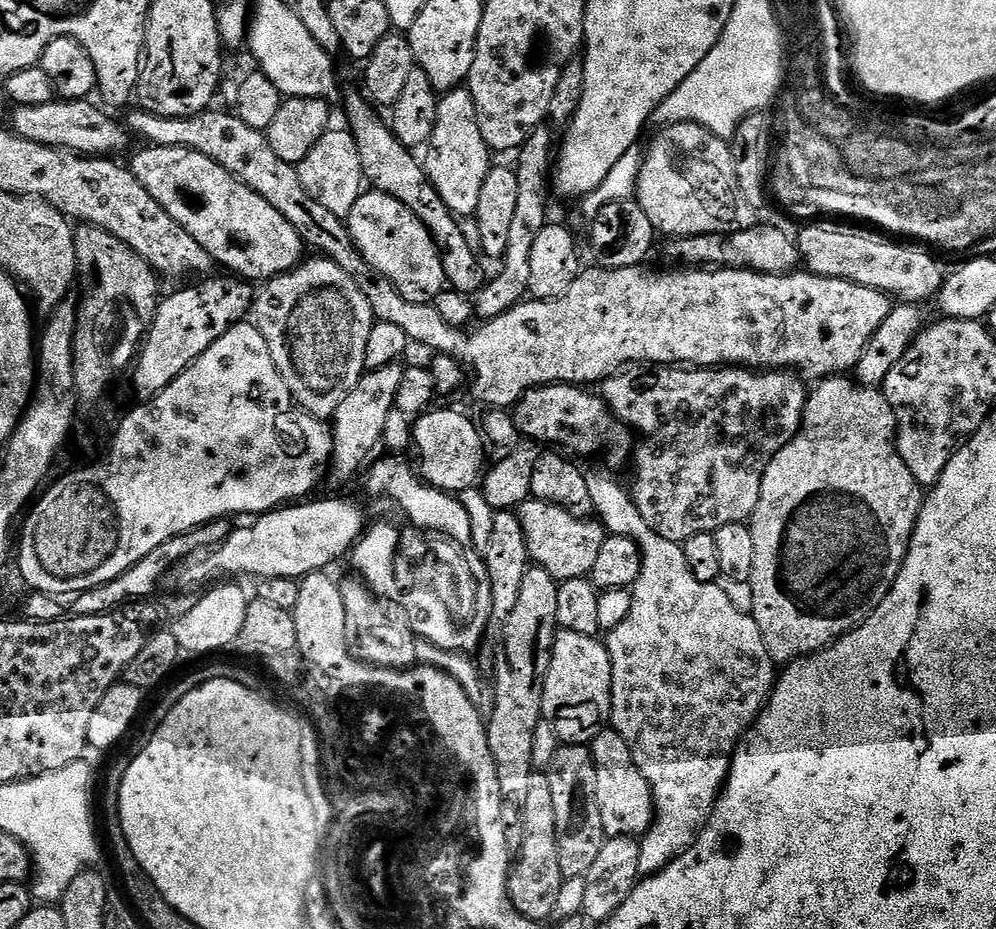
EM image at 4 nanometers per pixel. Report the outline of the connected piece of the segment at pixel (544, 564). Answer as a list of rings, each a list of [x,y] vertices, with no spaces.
[[[535,498],[523,500],[519,508],[515,509],[515,514],[522,524],[522,534],[526,534],[528,559],[535,567],[546,570],[546,574],[558,582],[591,577],[594,562],[606,539],[604,525],[599,520],[577,518],[560,506]]]

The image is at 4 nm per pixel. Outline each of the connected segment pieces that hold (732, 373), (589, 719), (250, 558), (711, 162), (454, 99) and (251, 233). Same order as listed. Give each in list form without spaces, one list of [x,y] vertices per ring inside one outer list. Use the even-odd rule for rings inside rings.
[[[636,366],[631,370],[621,370],[609,376],[602,384],[604,403],[611,408],[617,420],[628,425],[629,429],[644,435],[644,441],[637,443],[634,455],[630,460],[632,468],[632,484],[630,491],[632,501],[638,506],[638,514],[646,518],[650,530],[662,534],[662,538],[670,538],[670,542],[684,545],[694,534],[715,534],[722,526],[742,524],[751,521],[754,510],[758,506],[758,498],[762,494],[762,478],[766,466],[776,457],[778,450],[786,446],[798,434],[800,424],[804,421],[804,402],[806,399],[805,381],[792,370],[753,370],[739,366],[721,366],[718,368],[691,368],[688,366]]]
[[[564,629],[557,631],[551,664],[543,684],[542,708],[543,719],[553,725],[561,743],[587,745],[607,725],[612,713],[612,680],[613,668],[610,666],[608,648],[601,639]]]
[[[316,499],[273,508],[255,517],[249,528],[229,531],[228,537],[215,548],[189,556],[178,568],[183,587],[192,590],[197,587],[195,584],[208,586],[221,578],[240,578],[236,576],[265,580],[285,576],[300,580],[312,572],[325,571],[327,564],[343,556],[345,559],[366,531],[364,516],[359,506],[348,500]]]
[[[670,124],[659,129],[660,132],[652,140],[652,145],[648,148],[648,153],[643,153],[640,161],[640,173],[638,174],[638,182],[636,183],[635,201],[642,206],[642,210],[646,210],[646,218],[650,218],[652,225],[656,227],[657,233],[668,235],[668,238],[683,238],[686,236],[722,236],[725,237],[734,232],[744,232],[747,228],[755,228],[758,224],[757,209],[750,206],[750,202],[746,202],[746,198],[742,194],[742,190],[738,186],[738,174],[734,174],[734,158],[732,157],[732,149],[729,141],[723,136],[716,136],[710,130],[706,130],[700,124]]]
[[[461,86],[440,96],[438,118],[427,152],[428,157],[422,160],[424,172],[430,178],[434,190],[438,190],[442,202],[446,202],[446,206],[457,218],[475,217],[478,200],[482,198],[482,184],[494,166],[494,156],[482,138],[482,130],[478,126],[478,110],[467,87]]]
[[[156,145],[144,148],[128,162],[131,172],[150,192],[150,196],[212,256],[217,265],[222,264],[226,267],[223,269],[245,281],[267,282],[296,268],[303,261],[306,245],[300,232],[296,231],[274,206],[256,191],[250,190],[240,179],[234,178],[225,167],[189,148]]]

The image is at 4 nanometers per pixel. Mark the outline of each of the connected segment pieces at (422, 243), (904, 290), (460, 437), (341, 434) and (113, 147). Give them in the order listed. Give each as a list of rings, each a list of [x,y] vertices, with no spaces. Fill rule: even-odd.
[[[365,191],[358,198],[358,202],[354,202],[354,210],[350,210],[346,223],[362,258],[366,258],[366,262],[375,272],[390,278],[390,282],[398,290],[398,294],[406,298],[406,302],[432,304],[438,298],[438,294],[445,291],[444,267],[434,238],[428,233],[426,226],[422,226],[419,218],[409,208],[402,206],[402,202],[398,202],[398,198],[385,192]]]
[[[812,224],[809,228],[804,228],[798,235],[798,247],[800,249],[800,259],[802,261],[803,267],[807,271],[814,273],[816,276],[829,276],[830,278],[838,278],[839,280],[849,280],[855,284],[861,284],[867,288],[873,288],[879,292],[885,292],[890,298],[895,298],[900,302],[921,302],[920,300],[928,300],[939,293],[940,288],[944,285],[946,279],[945,273],[942,271],[940,273],[940,268],[936,265],[936,260],[928,252],[923,252],[920,248],[911,248],[911,243],[908,242],[898,242],[902,244],[895,244],[897,242],[895,239],[887,238],[888,240],[875,240],[872,236],[863,236],[860,232],[851,232],[848,228],[819,228],[818,225]]]
[[[429,410],[415,421],[412,439],[415,451],[420,451],[418,472],[425,484],[440,488],[449,494],[459,494],[467,488],[477,487],[486,464],[481,429],[460,412],[436,412]]]
[[[400,364],[382,366],[382,370],[365,371],[364,376],[354,386],[354,390],[338,406],[330,427],[332,434],[332,463],[330,465],[330,480],[336,484],[344,484],[352,480],[373,459],[372,451],[381,447],[386,420],[396,407],[398,385],[402,383],[404,368]]]
[[[57,98],[46,106],[13,107],[10,112],[10,117],[12,116],[12,124],[10,123],[10,128],[17,136],[21,136],[30,142],[36,142],[42,146],[64,148],[67,152],[78,152],[80,155],[89,158],[119,157],[119,152],[124,152],[128,148],[130,133],[123,123],[115,124],[106,113],[99,112],[92,103],[93,101],[91,99],[61,100]]]

